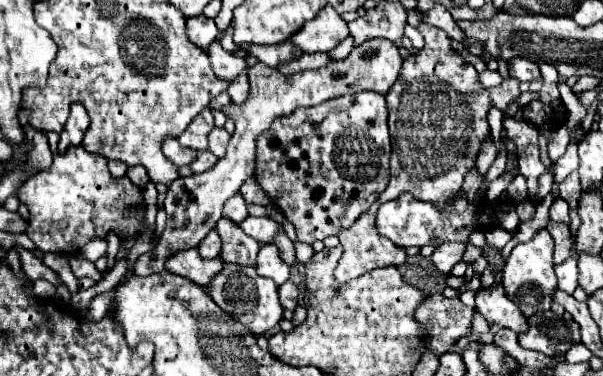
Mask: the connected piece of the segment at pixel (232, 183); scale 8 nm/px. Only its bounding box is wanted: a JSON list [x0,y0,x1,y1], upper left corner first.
[134,39,402,277]

